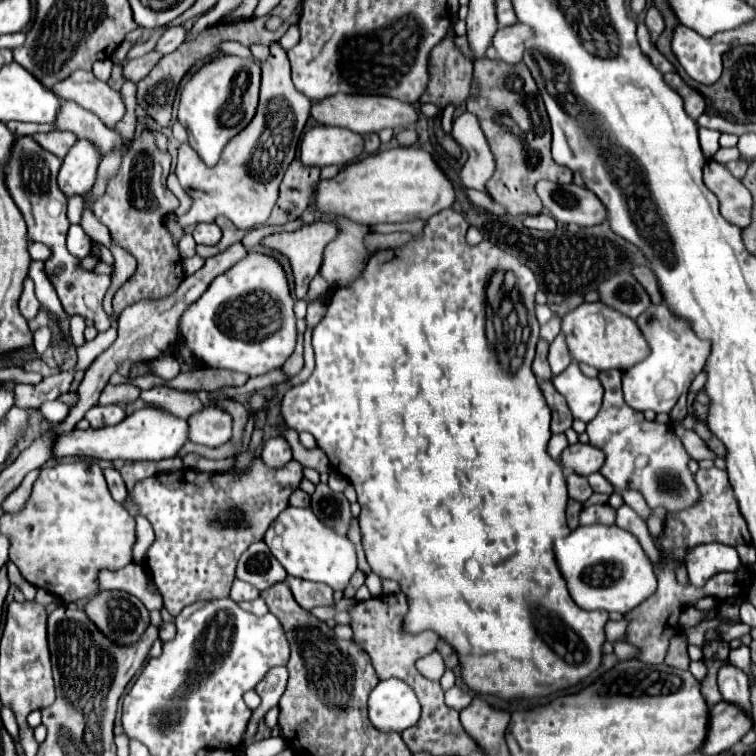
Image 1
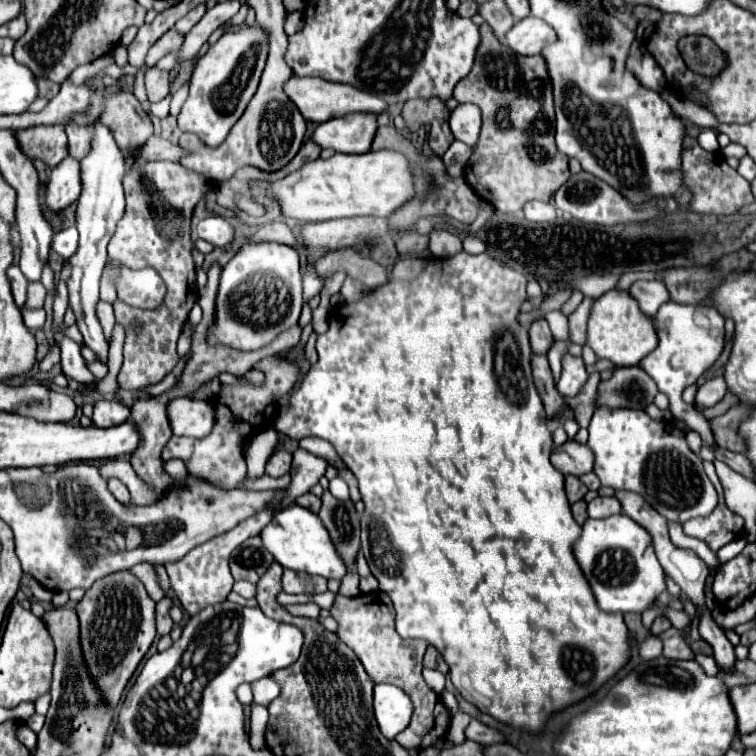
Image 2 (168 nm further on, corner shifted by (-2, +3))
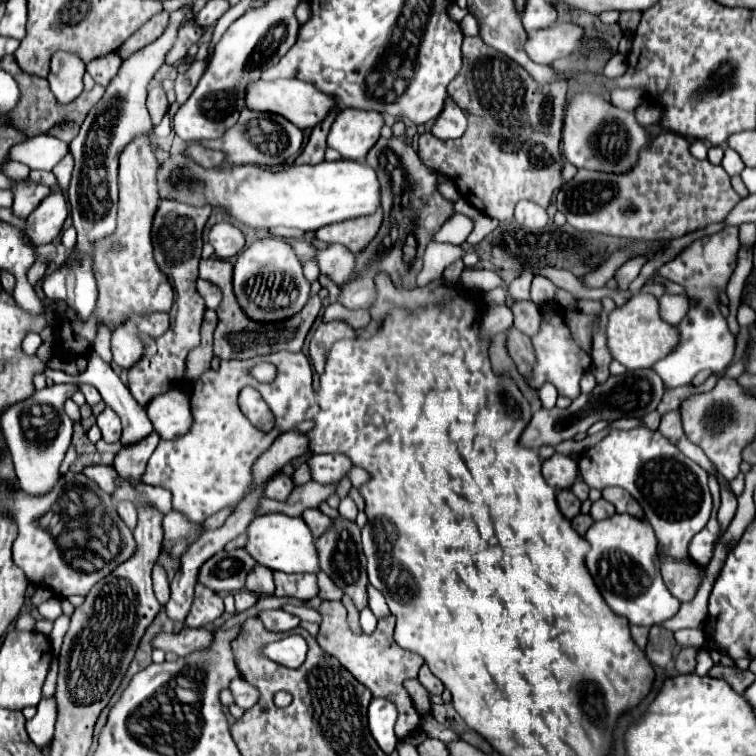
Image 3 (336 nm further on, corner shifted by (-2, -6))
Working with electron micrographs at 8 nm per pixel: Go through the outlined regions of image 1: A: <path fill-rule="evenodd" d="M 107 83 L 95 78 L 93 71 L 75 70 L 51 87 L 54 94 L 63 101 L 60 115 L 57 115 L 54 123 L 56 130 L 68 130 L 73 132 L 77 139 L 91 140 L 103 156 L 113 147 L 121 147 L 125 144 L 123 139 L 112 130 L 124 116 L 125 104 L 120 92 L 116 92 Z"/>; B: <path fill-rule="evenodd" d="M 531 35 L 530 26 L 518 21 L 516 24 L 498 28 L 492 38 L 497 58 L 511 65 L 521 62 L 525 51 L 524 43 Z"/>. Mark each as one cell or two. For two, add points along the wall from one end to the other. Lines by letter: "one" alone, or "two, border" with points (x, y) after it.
A: two, border (63, 101), (73, 101), (86, 110), (91, 111), (111, 129)
B: one

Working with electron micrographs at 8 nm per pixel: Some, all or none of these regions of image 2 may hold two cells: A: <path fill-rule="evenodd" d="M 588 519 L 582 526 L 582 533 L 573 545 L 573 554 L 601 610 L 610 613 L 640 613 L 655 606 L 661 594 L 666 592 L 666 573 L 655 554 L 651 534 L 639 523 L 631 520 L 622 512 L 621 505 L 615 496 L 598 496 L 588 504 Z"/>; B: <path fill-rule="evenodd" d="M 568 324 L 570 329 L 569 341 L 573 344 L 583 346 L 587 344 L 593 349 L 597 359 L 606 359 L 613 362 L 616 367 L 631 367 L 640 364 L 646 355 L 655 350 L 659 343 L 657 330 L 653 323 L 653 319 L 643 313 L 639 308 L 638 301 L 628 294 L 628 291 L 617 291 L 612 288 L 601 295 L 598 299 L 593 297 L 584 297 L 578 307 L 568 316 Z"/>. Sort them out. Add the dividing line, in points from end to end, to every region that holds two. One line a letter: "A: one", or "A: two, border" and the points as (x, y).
A: two, border (621, 512), (602, 518), (588, 518)
B: two, border (596, 299), (590, 308), (587, 319), (586, 343)

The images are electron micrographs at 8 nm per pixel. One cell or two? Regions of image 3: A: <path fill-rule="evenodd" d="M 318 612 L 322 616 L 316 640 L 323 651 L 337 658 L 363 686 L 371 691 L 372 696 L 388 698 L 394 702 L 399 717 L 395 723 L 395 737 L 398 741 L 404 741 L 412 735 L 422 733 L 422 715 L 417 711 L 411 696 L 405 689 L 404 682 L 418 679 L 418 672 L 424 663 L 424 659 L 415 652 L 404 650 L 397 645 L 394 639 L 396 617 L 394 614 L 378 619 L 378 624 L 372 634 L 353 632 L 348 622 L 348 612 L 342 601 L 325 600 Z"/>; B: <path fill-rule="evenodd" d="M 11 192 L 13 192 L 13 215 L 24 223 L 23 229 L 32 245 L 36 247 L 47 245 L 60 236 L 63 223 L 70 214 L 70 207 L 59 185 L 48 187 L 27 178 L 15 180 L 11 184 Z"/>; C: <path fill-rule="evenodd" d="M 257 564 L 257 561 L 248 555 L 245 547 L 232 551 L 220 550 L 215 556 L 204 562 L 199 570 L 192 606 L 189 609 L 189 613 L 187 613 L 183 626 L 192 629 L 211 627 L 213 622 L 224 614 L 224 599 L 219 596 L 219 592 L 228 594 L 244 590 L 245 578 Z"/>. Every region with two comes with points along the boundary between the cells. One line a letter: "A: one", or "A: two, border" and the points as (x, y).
A: one
B: two, border (50, 187), (49, 192), (23, 222)
C: two, border (196, 583), (202, 583), (218, 593)

